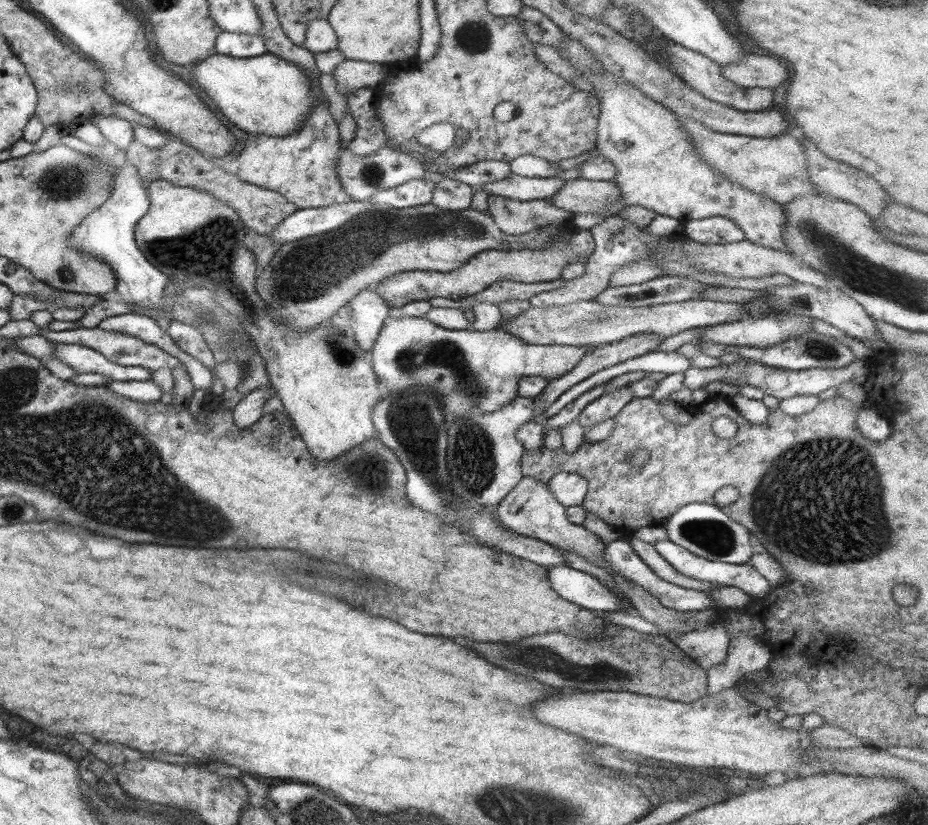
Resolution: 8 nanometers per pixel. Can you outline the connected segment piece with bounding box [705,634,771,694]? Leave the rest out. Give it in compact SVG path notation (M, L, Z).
M740 634L729 641L724 660L725 664L705 670L706 694L727 690L741 676L769 668L771 651L760 640L755 640L748 634Z

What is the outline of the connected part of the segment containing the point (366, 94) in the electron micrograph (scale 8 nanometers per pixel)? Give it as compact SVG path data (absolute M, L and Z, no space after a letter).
M358 88L346 94L348 113L355 123L355 136L346 143L346 149L356 156L367 156L388 144L374 105L372 89Z

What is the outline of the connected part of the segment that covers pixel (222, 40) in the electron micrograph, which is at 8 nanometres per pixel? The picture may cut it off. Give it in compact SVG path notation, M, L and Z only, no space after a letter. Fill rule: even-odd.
M221 31L215 39L215 52L233 58L251 58L266 52L261 36Z

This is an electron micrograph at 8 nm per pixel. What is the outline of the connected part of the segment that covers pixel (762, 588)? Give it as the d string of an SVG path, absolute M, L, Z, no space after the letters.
M661 540L652 544L657 554L664 558L674 569L687 578L699 580L699 582L711 582L717 586L734 586L748 594L750 597L760 597L767 592L770 584L758 572L755 572L748 564L743 563L739 565L727 564L725 562L705 560L699 558L687 550L672 544L669 540Z

